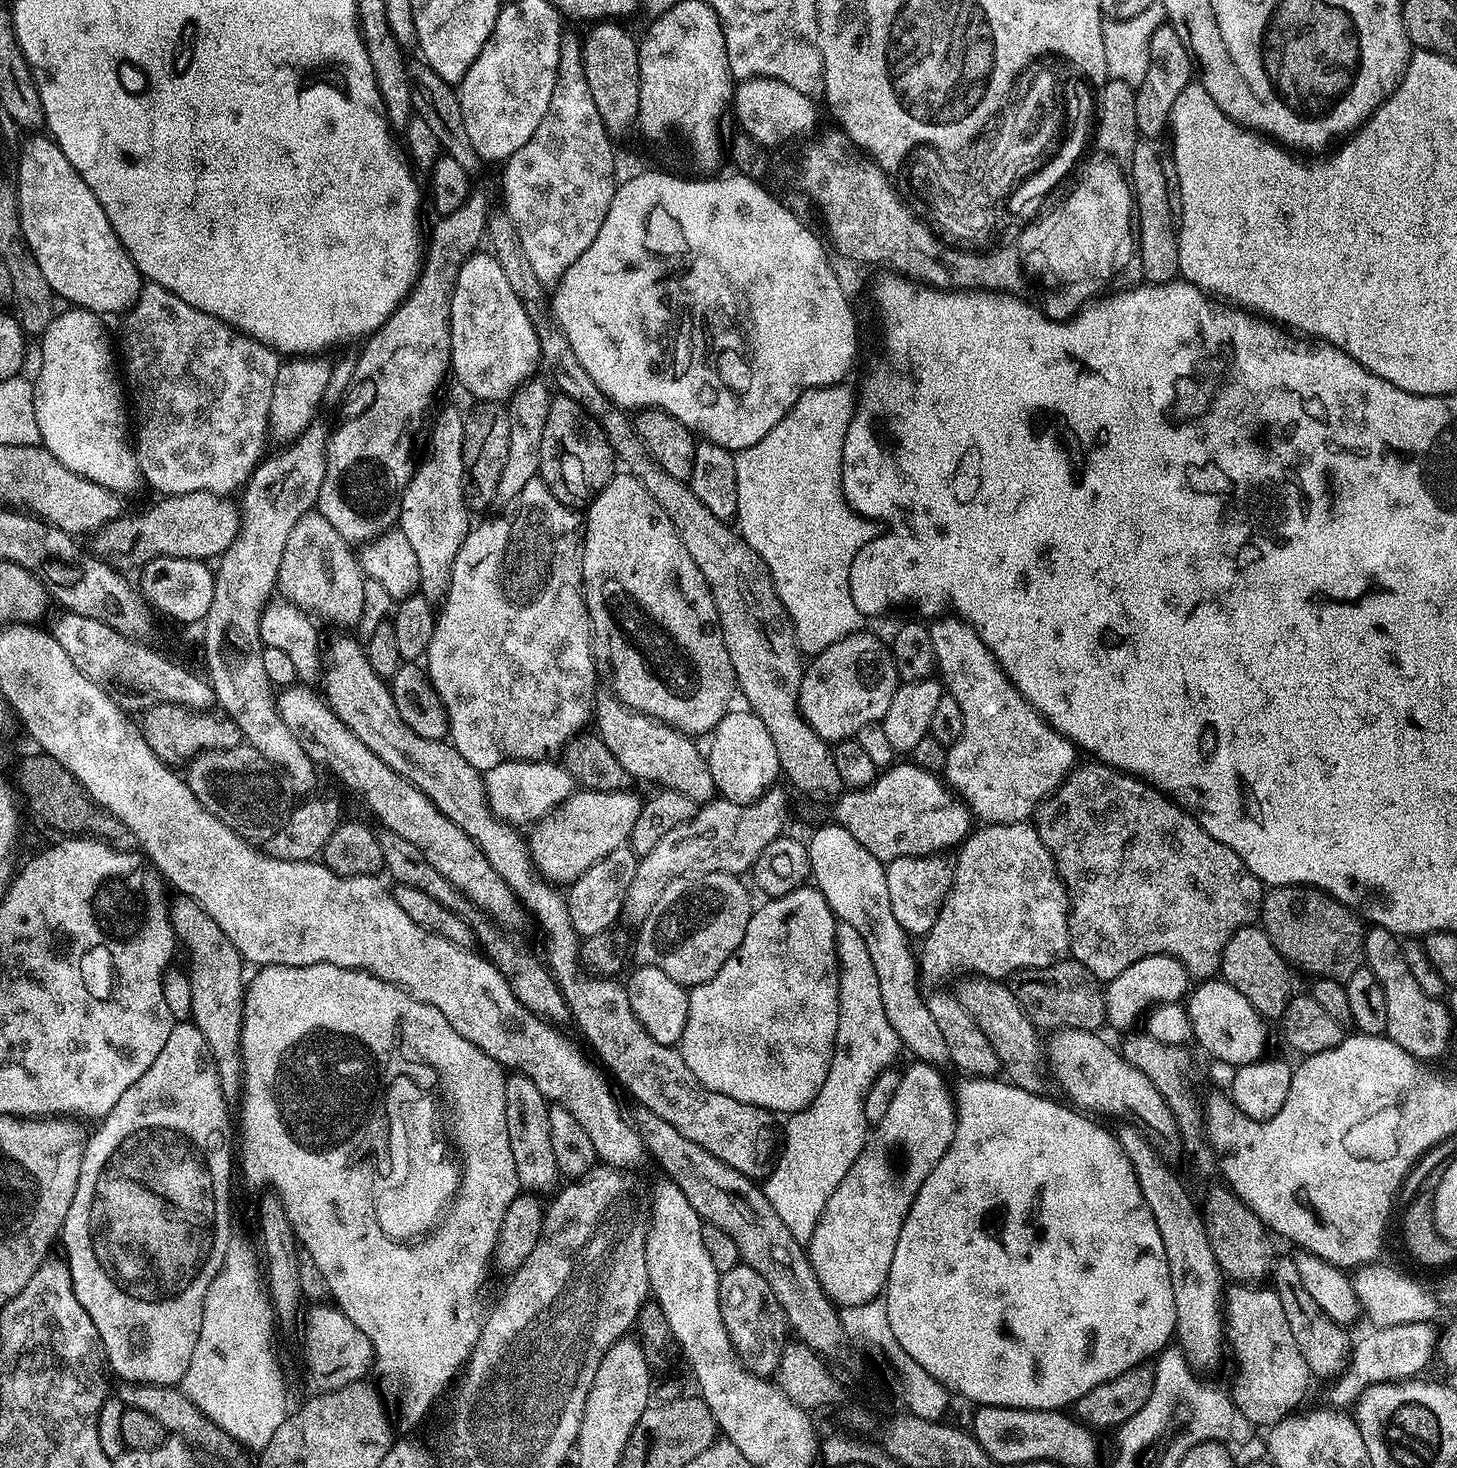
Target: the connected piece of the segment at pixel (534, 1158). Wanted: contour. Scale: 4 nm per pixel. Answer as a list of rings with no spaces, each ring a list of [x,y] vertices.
[[[519,1074],[507,1077],[506,1134],[510,1134],[510,1151],[514,1154],[514,1170],[518,1170],[518,1182],[528,1194],[551,1193],[562,1180],[558,1162],[554,1162],[554,1150],[550,1147],[549,1107],[549,1100],[542,1094],[542,1090],[538,1090],[538,1086],[534,1086],[534,1082],[530,1082],[530,1078]]]

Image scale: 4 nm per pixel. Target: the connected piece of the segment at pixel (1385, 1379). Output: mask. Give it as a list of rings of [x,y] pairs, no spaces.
[[[1410,1322],[1402,1326],[1386,1326],[1385,1328],[1376,1328],[1368,1332],[1360,1341],[1355,1341],[1354,1347],[1350,1352],[1350,1361],[1348,1367],[1344,1370],[1343,1374],[1335,1381],[1336,1384],[1332,1388],[1331,1403],[1336,1406],[1349,1406],[1355,1405],[1360,1399],[1360,1396],[1370,1386],[1375,1384],[1388,1384],[1391,1380],[1410,1380],[1421,1375],[1420,1372],[1427,1366],[1431,1360],[1437,1355],[1437,1337],[1438,1328],[1432,1322]]]

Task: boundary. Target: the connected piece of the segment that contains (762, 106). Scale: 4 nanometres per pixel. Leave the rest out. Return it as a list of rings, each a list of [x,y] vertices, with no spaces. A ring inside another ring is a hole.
[[[758,76],[751,80],[741,80],[734,88],[734,112],[736,108],[736,120],[745,128],[747,135],[757,145],[780,144],[791,136],[800,136],[804,130],[811,126],[816,120],[816,108],[813,97],[806,94],[798,94],[794,86],[786,86],[786,82],[771,80],[768,76]]]

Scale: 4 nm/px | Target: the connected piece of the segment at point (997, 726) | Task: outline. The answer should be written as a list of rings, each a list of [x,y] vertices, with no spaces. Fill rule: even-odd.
[[[936,618],[930,627],[934,638],[936,667],[942,677],[947,695],[958,702],[962,710],[962,734],[947,749],[943,779],[949,789],[985,825],[1023,824],[1035,813],[1040,801],[1051,796],[1072,771],[1078,760],[1078,752],[1072,741],[1058,734],[1033,710],[1024,696],[1008,681],[1008,675],[1000,671],[1000,663],[984,645],[982,638],[968,624],[959,618]]]

